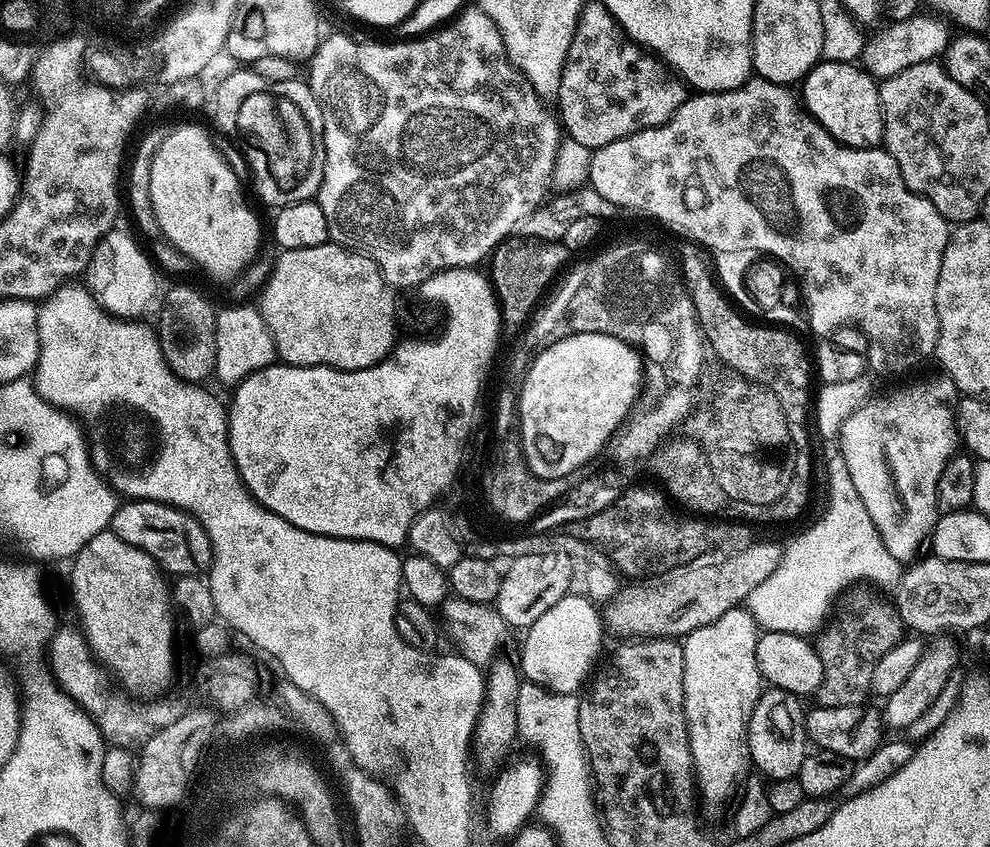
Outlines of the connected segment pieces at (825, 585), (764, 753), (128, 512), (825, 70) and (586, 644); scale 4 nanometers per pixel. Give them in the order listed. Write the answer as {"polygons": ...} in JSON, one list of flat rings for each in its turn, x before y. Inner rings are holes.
{"polygons":[[[840,454,834,456,828,464,828,509,821,514,820,520,814,521,801,536,794,537,789,544,786,544,784,556,777,569,770,574,770,578,766,578,760,586,754,588,746,601,748,611,764,632,782,631,786,634,811,637,811,632,819,633,825,627,824,619,831,614,832,603,851,584,856,584,859,580,869,580,880,588,892,590,900,581,902,564,883,544,862,498,859,497,854,481,850,478,850,471,843,457]],[[770,688,763,691,756,703,754,714,748,720,748,749,750,750,753,767,767,779,791,780,800,773,802,762,808,753,808,739,805,730,805,711,800,706,799,697,784,690]],[[157,500,127,501,128,505,117,511,112,522,111,531,116,533,122,542,150,554,154,562,165,573,173,577,198,576,203,577,212,570,214,561,213,543,207,529,200,524,198,518]],[[821,59,802,81,802,104,839,144,851,148,874,148,883,145,884,119,880,85,859,63]],[[569,592,538,618,532,627,527,629,522,646,522,662,520,670,523,677,533,684,540,684,544,688,556,693,573,695,584,682,589,679,591,672,602,648,604,634,602,632,602,620,598,612,599,607,588,596,575,592]]]}

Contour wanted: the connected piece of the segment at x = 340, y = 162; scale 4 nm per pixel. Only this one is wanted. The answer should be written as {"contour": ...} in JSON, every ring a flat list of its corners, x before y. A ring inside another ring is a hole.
{"contour":[[465,7,459,16,437,28,435,32,419,38,404,38,396,43,400,44,359,44,352,36,325,35,316,47,316,53,310,57,306,83,312,89,314,98,318,98,324,123,324,177,318,193,318,203,322,206,322,214,326,214,329,241,354,252,363,252,380,267,385,282,393,289,415,289,423,280,439,272,446,272,451,268,471,268,479,265,479,260,487,261,497,246,515,233,518,222,522,222,526,214,544,203,549,195,548,184,550,188,554,180,556,160,560,155,562,125,557,113,553,109,551,112,544,105,547,104,545,97,540,96,532,83,512,64,502,42,502,33,485,14,483,7],[490,108,496,114,502,132,498,132,498,128,496,132,456,132,462,126,482,128,482,124,474,126,462,122,470,122,474,118,480,120,480,116,484,112,490,112]]}

